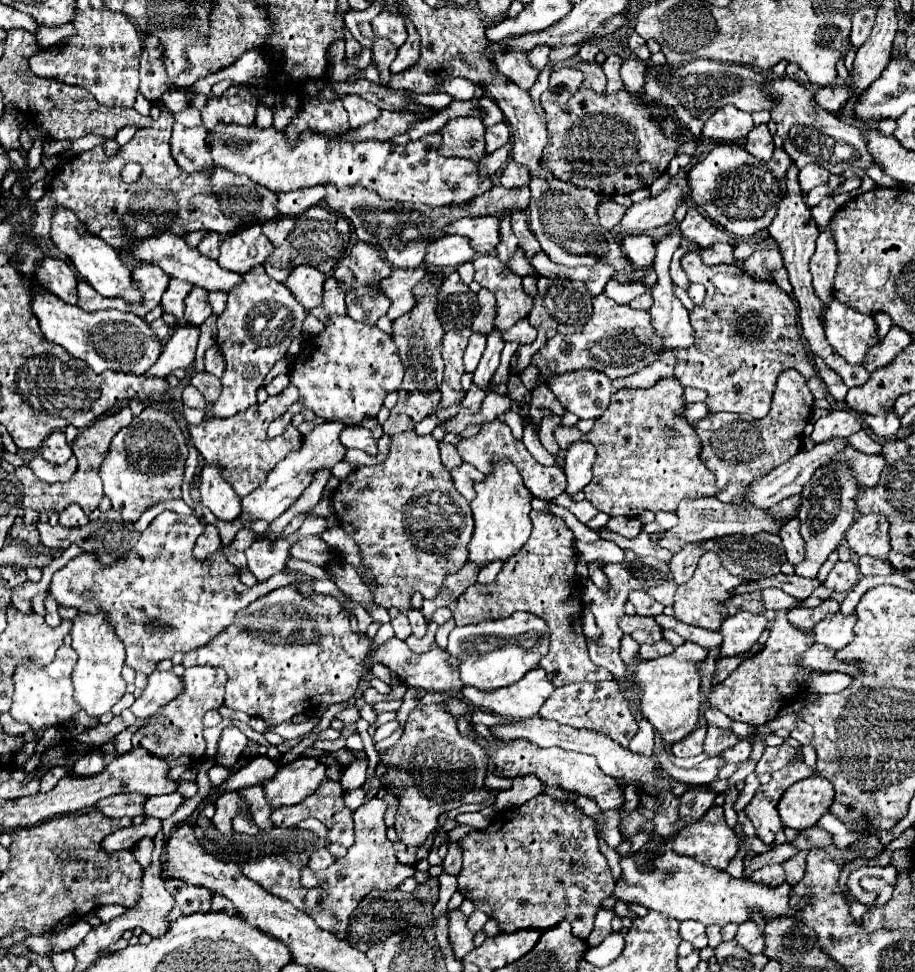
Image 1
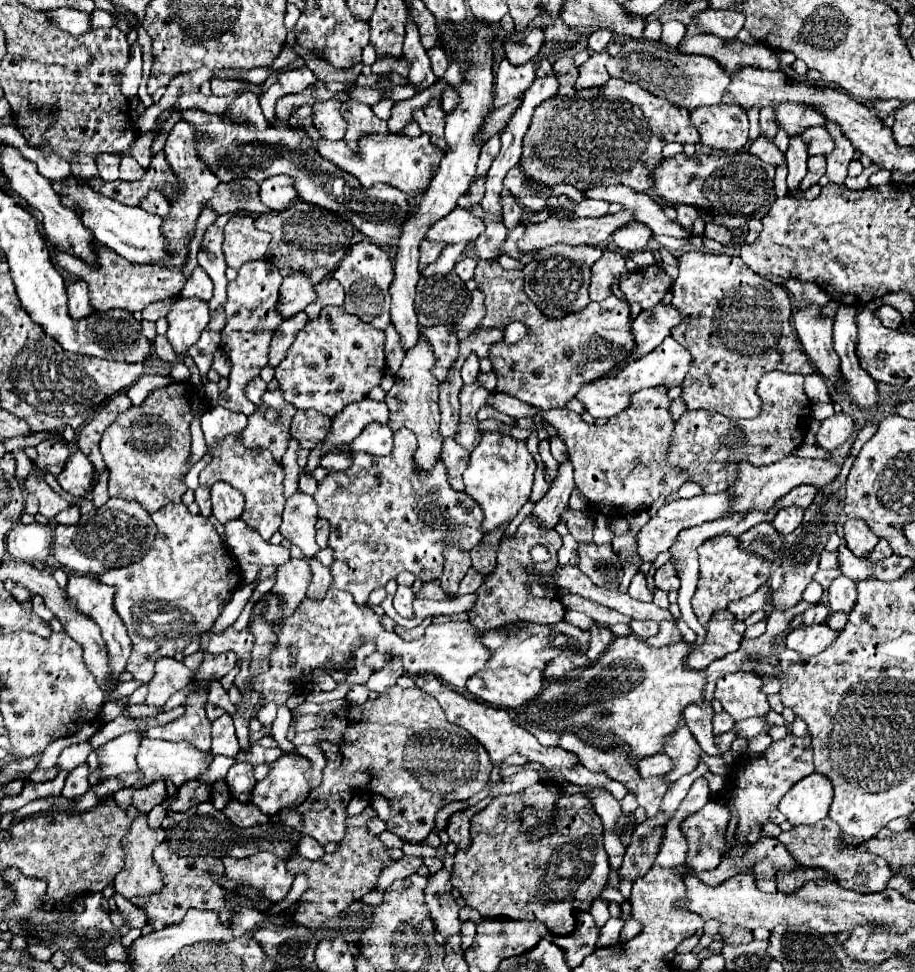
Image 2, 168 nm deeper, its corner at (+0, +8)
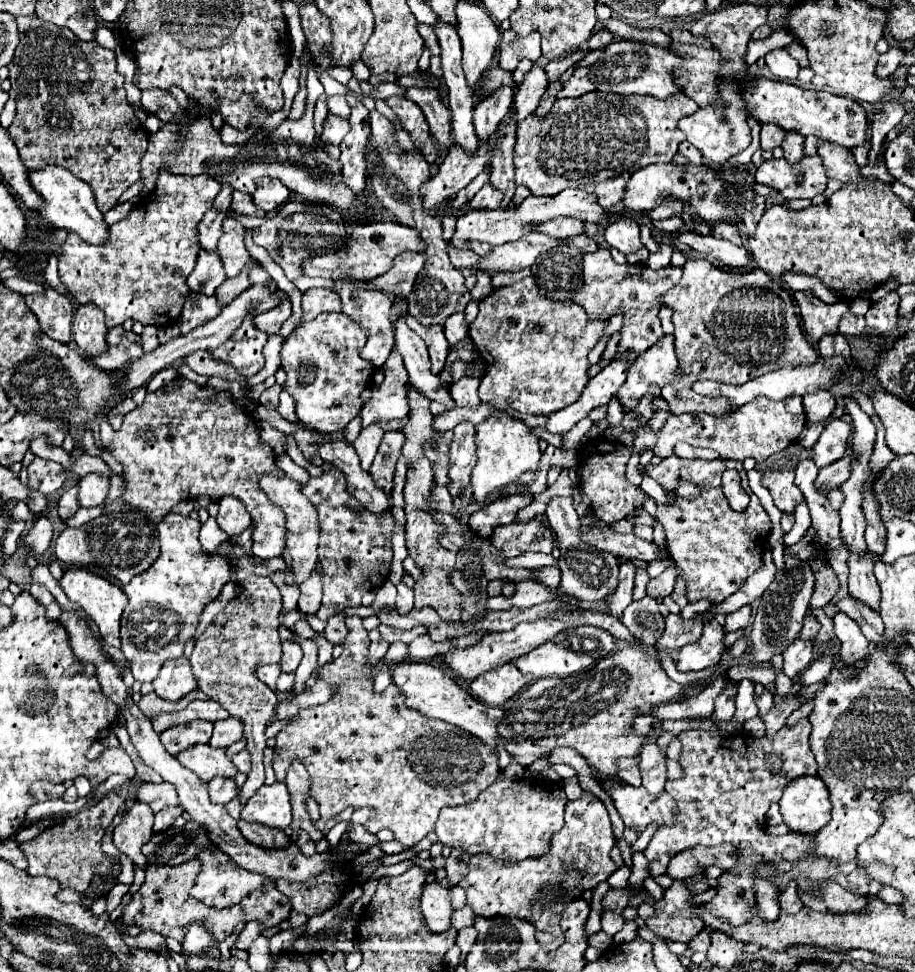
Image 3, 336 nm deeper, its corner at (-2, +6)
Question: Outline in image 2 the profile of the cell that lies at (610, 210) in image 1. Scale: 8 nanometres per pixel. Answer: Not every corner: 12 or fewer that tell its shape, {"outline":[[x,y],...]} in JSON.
{"outline":[[585,198],[573,208],[575,218],[599,218],[609,202]]}

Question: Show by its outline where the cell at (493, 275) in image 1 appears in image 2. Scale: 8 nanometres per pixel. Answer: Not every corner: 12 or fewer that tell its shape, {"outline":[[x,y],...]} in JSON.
{"outline":[[479,260],[481,328],[533,332],[491,346],[495,392],[565,406],[635,348],[613,294],[547,320],[521,270]]}

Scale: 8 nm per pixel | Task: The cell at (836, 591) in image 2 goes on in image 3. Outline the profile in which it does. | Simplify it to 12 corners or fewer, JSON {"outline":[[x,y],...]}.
{"outline":[[843,612],[835,614],[839,658],[851,666],[867,658],[867,638]]}

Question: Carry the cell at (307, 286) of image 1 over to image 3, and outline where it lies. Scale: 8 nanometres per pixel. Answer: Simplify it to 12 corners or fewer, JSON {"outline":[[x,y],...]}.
{"outline":[[291,302],[255,316],[255,328],[277,334],[291,316]]}

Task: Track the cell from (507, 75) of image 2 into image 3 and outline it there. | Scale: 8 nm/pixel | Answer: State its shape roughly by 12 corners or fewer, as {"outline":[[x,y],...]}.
{"outline":[[501,86],[473,110],[475,134],[483,140],[497,130],[511,104]]}

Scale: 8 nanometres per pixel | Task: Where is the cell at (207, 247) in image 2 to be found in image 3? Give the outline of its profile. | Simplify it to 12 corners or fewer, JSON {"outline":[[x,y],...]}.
{"outline":[[211,208],[199,222],[199,242],[215,250],[225,212]]}

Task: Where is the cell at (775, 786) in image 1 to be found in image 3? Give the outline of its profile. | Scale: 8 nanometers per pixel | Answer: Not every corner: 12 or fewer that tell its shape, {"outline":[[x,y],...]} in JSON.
{"outline":[[811,722],[751,738],[681,732],[677,824],[653,876],[697,844],[755,842],[785,786],[817,774]]}

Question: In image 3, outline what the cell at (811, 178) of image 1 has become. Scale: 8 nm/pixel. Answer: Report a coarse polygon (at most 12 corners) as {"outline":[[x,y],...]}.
{"outline":[[819,156],[763,162],[755,174],[785,200],[815,198],[827,176]]}

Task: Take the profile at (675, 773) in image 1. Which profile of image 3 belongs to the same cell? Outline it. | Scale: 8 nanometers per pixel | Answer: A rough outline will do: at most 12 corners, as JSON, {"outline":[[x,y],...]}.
{"outline":[[639,756],[617,760],[617,778],[641,786]]}

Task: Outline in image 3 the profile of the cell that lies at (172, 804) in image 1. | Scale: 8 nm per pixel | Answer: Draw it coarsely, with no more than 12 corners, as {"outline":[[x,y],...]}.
{"outline":[[213,778],[209,782],[211,802],[227,804],[239,796],[233,778]]}

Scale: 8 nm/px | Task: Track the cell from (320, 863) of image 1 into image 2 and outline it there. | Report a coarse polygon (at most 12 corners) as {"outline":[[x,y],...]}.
{"outline":[[303,836],[297,852],[307,860],[321,860],[323,846]]}

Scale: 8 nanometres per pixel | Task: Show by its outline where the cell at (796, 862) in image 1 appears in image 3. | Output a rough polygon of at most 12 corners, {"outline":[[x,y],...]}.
{"outline":[[795,884],[779,896],[783,914],[797,914],[803,908]]}

